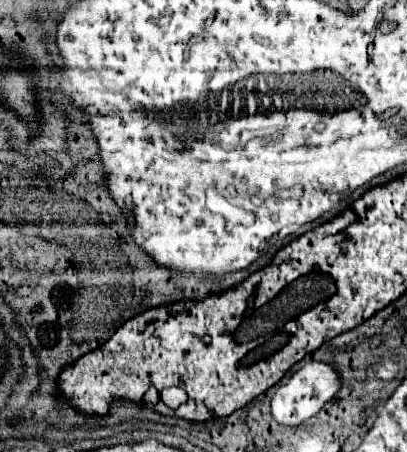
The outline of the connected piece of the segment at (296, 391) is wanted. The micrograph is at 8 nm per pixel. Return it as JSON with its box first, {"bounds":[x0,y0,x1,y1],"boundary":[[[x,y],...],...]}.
{"bounds":[271,360,341,428],"boundary":[[[311,360],[301,370],[297,370],[289,378],[287,384],[283,384],[283,386],[277,388],[277,392],[271,398],[271,416],[279,424],[283,424],[283,426],[297,428],[305,420],[317,416],[319,410],[337,396],[339,388],[341,388],[341,380],[339,380],[337,372],[333,370],[333,366],[325,364],[325,362],[319,362],[319,360]]]}

